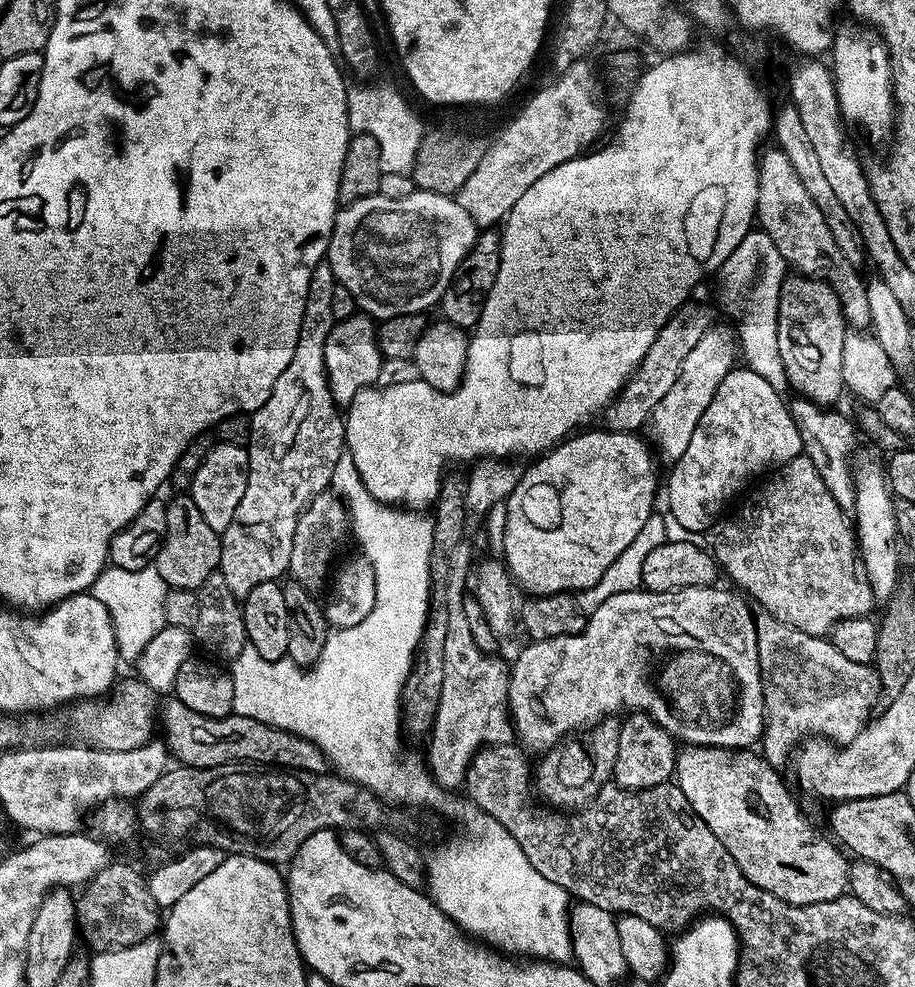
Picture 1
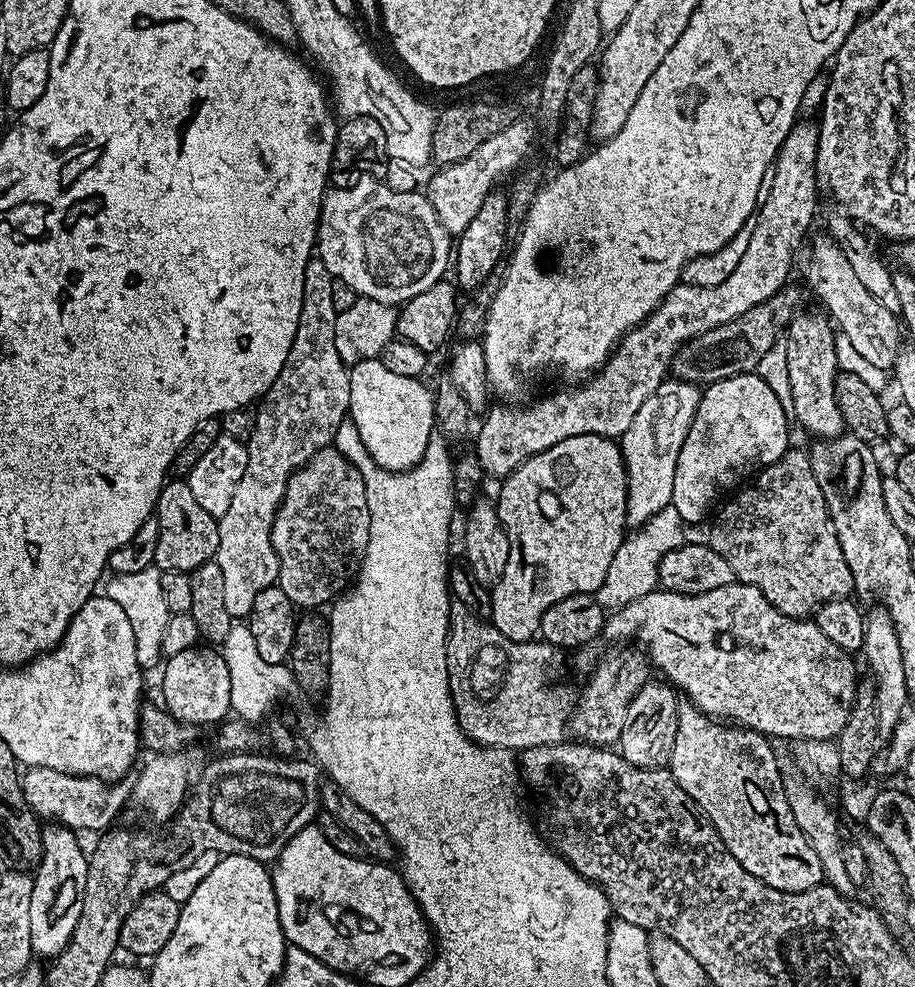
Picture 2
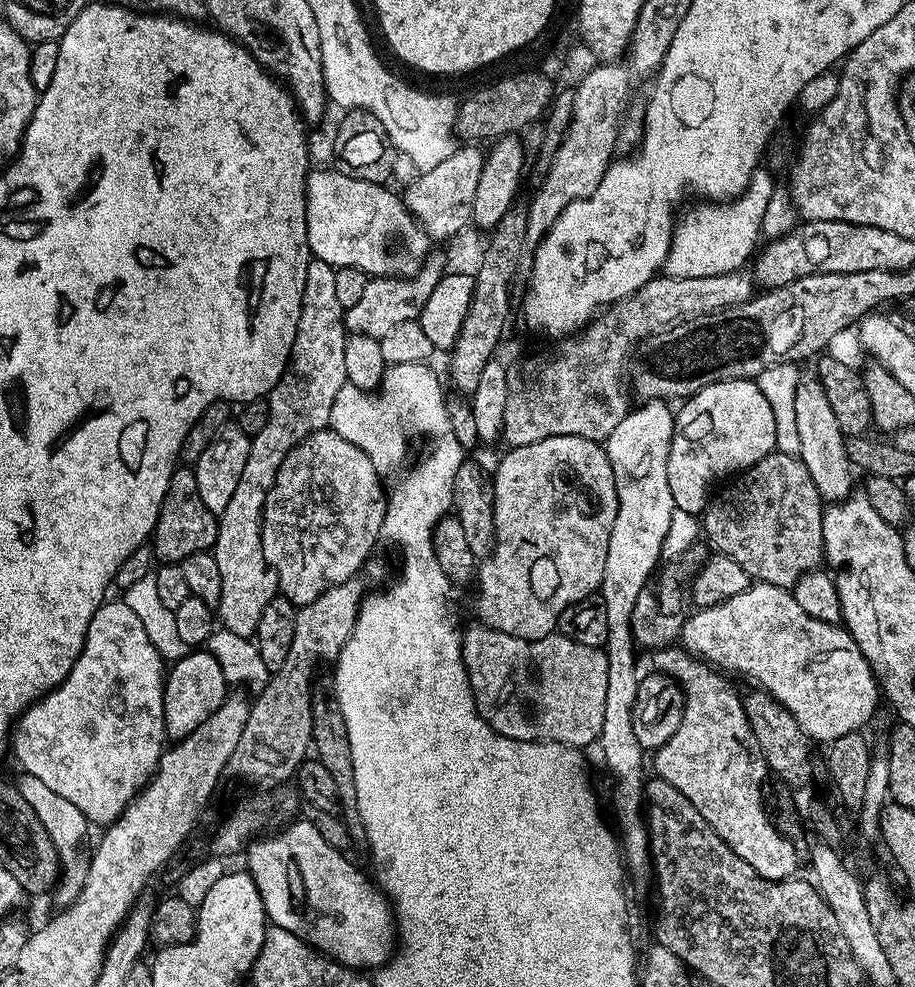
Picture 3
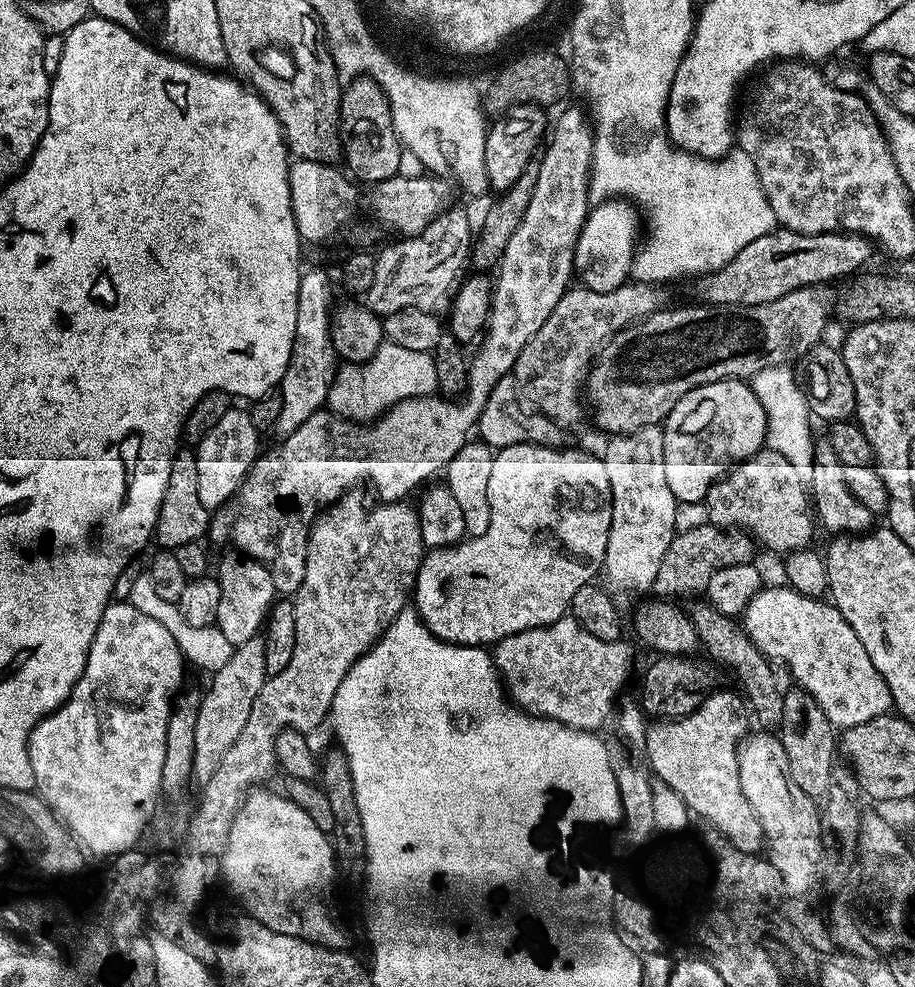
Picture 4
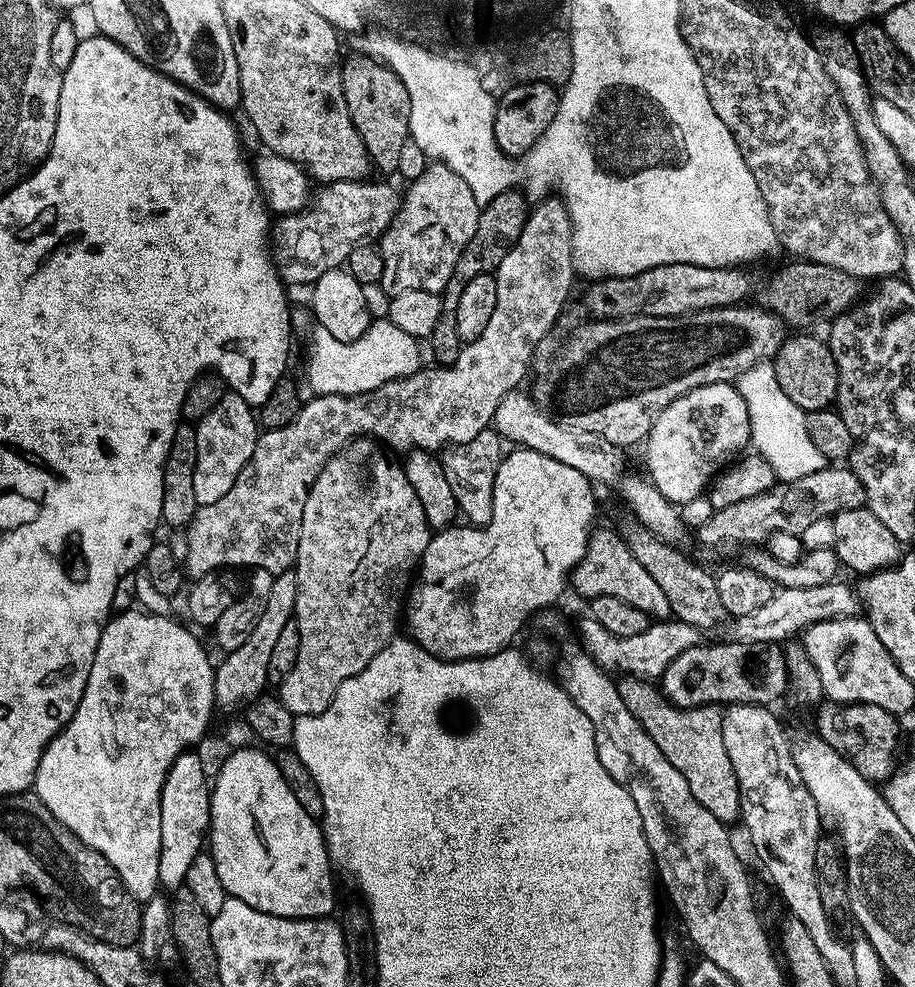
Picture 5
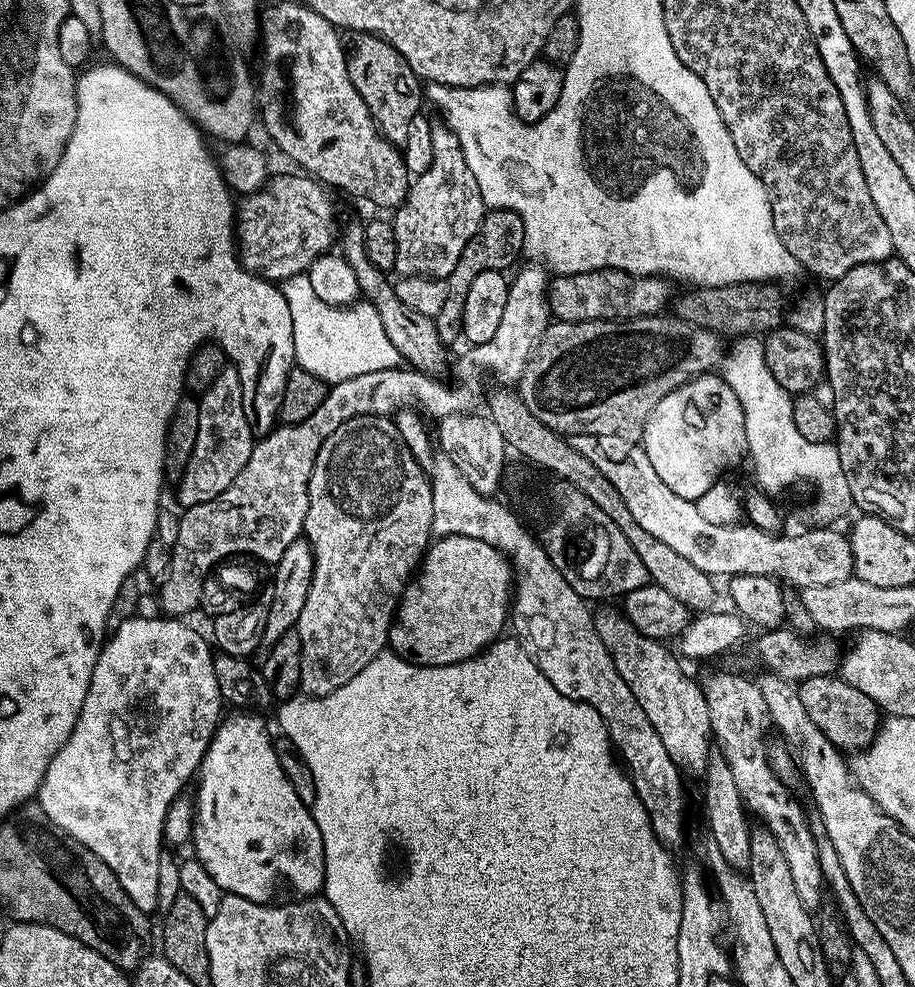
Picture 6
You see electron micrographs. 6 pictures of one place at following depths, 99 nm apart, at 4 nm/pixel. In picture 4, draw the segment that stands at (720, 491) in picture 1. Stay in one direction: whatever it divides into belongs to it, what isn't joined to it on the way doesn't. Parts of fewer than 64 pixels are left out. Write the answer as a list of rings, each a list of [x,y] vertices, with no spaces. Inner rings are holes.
[[[743,379],[738,380],[719,380],[718,382],[710,382],[706,386],[698,386],[694,390],[690,390],[688,396],[683,396],[680,403],[674,406],[674,410],[668,416],[665,416],[662,421],[664,430],[664,469],[666,470],[666,486],[670,486],[670,494],[674,494],[674,498],[681,504],[686,502],[701,502],[704,495],[710,490],[710,486],[715,480],[719,480],[725,472],[734,464],[739,464],[741,460],[750,458],[761,448],[765,447],[766,440],[764,436],[769,435],[768,419],[766,412],[760,401],[760,397],[754,394],[754,390]]]

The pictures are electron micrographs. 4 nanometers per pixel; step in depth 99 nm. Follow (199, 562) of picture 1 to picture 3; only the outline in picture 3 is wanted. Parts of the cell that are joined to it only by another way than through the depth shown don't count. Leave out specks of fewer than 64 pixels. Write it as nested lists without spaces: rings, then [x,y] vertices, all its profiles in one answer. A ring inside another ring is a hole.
[[[188,466],[177,467],[168,483],[168,492],[160,507],[160,517],[157,518],[156,528],[150,537],[155,559],[160,562],[179,562],[190,554],[215,549],[217,523],[217,513],[206,510],[202,498],[198,498],[195,471]]]

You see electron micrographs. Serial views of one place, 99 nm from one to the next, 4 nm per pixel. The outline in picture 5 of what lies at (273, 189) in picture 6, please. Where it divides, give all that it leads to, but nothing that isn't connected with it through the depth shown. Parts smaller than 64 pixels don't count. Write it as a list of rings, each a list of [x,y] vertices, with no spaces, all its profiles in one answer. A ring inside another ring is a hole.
[[[372,178],[362,180],[334,180],[319,189],[318,199],[303,212],[290,212],[275,221],[270,232],[270,247],[285,285],[305,284],[311,286],[322,274],[335,268],[344,268],[350,258],[350,250],[359,244],[367,244],[384,235],[394,222],[402,203],[401,193],[392,184],[375,184]]]

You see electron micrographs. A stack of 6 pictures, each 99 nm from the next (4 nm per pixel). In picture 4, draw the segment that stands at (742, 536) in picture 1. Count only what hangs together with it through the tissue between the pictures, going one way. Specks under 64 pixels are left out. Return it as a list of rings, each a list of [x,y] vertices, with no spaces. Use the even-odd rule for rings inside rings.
[[[765,446],[760,449],[759,452],[756,452],[750,458],[746,458],[745,460],[741,460],[739,464],[732,465],[731,468],[728,469],[727,472],[724,473],[723,476],[720,477],[719,480],[715,480],[714,483],[710,486],[710,490],[704,495],[703,501],[706,506],[706,510],[708,511],[708,523],[714,524],[718,528],[726,528],[729,530],[739,530],[749,536],[752,537],[753,541],[757,545],[760,544],[764,548],[769,548],[772,552],[780,552],[779,554],[787,554],[790,552],[797,552],[799,548],[809,547],[813,542],[812,540],[812,524],[814,528],[814,512],[810,507],[810,492],[806,487],[806,480],[800,477],[800,472],[795,468],[794,465],[791,464],[790,461],[787,460],[786,457],[783,456],[782,453],[779,452],[776,448],[771,448],[771,446]]]

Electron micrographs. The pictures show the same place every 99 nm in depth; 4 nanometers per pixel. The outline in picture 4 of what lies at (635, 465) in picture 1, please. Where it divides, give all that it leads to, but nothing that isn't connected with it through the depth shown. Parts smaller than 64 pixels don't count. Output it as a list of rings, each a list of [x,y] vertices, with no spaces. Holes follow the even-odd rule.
[[[526,443],[495,453],[486,490],[490,506],[490,526],[486,526],[486,534],[468,536],[449,548],[431,549],[420,562],[414,610],[430,634],[448,644],[471,648],[495,646],[508,635],[546,627],[564,618],[572,607],[574,594],[597,579],[604,567],[610,534],[610,478],[606,478],[606,466],[599,455],[587,456],[568,447]]]

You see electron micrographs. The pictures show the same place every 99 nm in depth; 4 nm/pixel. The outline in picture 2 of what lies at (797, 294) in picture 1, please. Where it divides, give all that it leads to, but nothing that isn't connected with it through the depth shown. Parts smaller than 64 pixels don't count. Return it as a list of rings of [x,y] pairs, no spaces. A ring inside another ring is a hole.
[[[804,312],[796,316],[786,324],[788,337],[786,337],[786,370],[783,375],[790,382],[790,398],[794,402],[794,410],[791,415],[809,432],[809,437],[822,440],[833,440],[835,436],[845,435],[844,419],[842,410],[838,410],[838,398],[834,398],[834,382],[836,381],[836,338],[837,333],[830,323],[827,315],[816,312]]]

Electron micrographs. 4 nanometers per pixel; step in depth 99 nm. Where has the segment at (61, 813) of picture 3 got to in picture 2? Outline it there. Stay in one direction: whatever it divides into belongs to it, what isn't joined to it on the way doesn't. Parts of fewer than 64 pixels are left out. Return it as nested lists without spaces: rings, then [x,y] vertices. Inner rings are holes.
[[[49,823],[40,833],[42,849],[30,890],[30,946],[37,957],[55,958],[66,950],[82,914],[81,899],[88,877],[88,856],[80,849],[77,833],[63,824]]]

